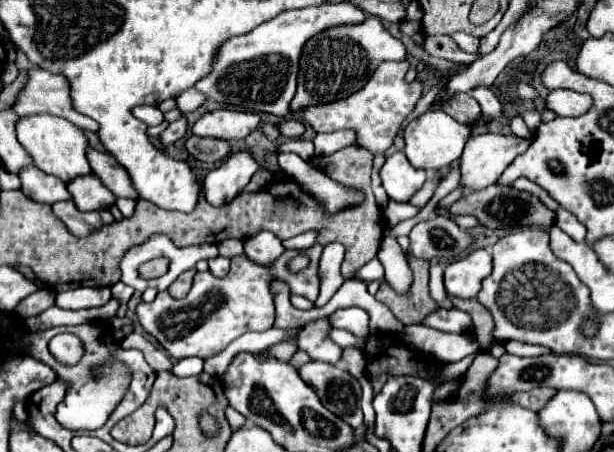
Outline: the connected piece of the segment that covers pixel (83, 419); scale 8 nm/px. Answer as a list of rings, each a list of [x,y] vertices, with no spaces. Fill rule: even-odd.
[[[97,320],[97,322],[79,324],[79,326],[57,326],[57,328],[49,328],[45,332],[31,332],[29,334],[29,352],[27,354],[33,356],[35,360],[41,360],[49,368],[53,368],[57,378],[67,384],[65,400],[63,400],[63,404],[59,404],[59,422],[69,430],[97,430],[97,428],[101,428],[107,422],[107,418],[113,414],[117,404],[123,400],[123,396],[129,388],[131,372],[125,364],[115,362],[115,358],[113,358],[115,344],[105,344],[105,336],[109,336],[107,328],[109,328],[107,322]],[[59,332],[71,332],[83,340],[85,356],[81,358],[81,362],[77,366],[71,366],[71,368],[61,366],[51,356],[47,346],[49,346],[49,340],[53,336],[57,336]]]

